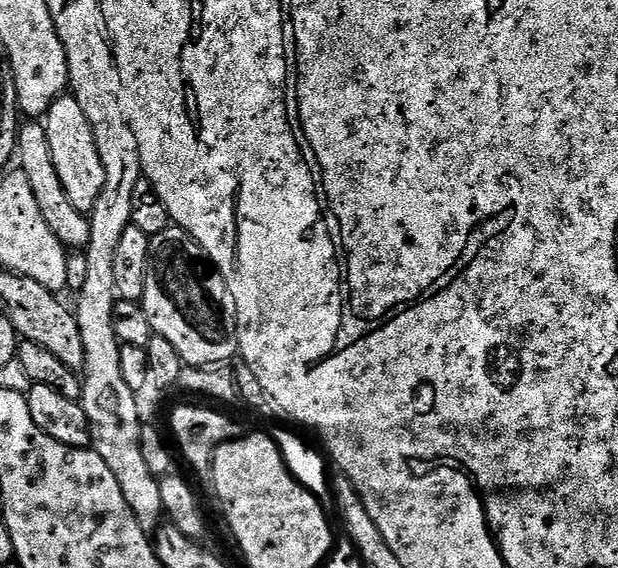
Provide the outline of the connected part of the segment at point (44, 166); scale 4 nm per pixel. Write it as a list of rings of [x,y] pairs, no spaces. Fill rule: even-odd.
[[[27,120],[20,125],[17,139],[17,166],[25,172],[25,176],[29,176],[37,208],[41,208],[41,216],[45,224],[49,224],[53,236],[57,236],[57,240],[61,240],[61,244],[66,246],[68,251],[86,251],[91,239],[90,217],[77,212],[77,208],[73,208],[73,203],[69,201],[69,196],[65,196],[65,187],[61,185],[61,179],[57,176],[57,167],[53,164],[53,152],[49,152],[47,127],[42,121]]]

